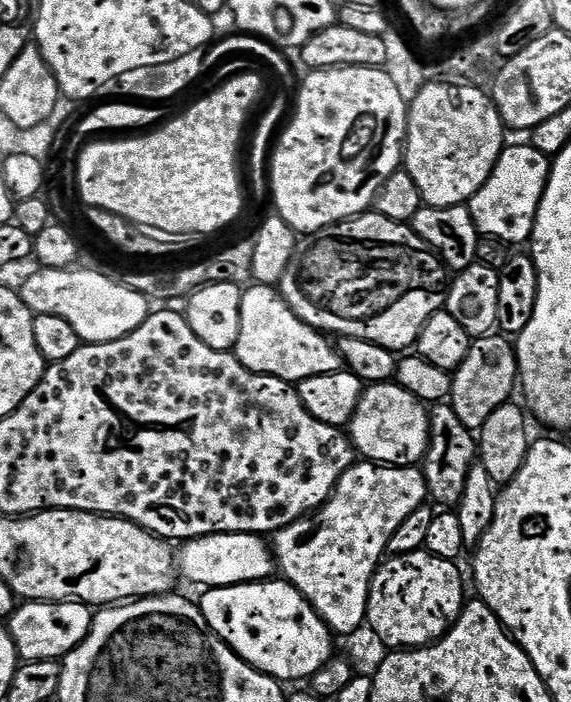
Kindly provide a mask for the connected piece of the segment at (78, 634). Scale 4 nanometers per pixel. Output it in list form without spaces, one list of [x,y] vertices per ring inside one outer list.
[[[27,601],[9,617],[8,629],[23,661],[60,660],[87,638],[93,615],[80,601]]]

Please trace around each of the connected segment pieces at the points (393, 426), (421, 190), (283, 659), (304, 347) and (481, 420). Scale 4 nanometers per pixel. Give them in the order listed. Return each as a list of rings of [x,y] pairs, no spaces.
[[[395,382],[369,384],[352,415],[346,432],[352,447],[365,461],[391,464],[393,468],[411,468],[419,465],[428,452],[430,442],[429,409],[410,390]]]
[[[433,82],[426,85],[420,91],[408,106],[408,137],[404,140],[404,159],[402,161],[403,171],[410,174],[410,178],[414,178],[414,186],[418,186],[418,194],[421,201],[430,208],[449,208],[450,206],[458,206],[459,204],[467,205],[469,200],[474,198],[474,194],[478,194],[478,190],[482,190],[482,186],[490,178],[490,174],[494,170],[494,166],[498,162],[501,152],[506,147],[506,139],[504,140],[504,132],[506,133],[506,125],[500,112],[496,108],[496,101],[492,99],[487,91],[483,92],[477,85],[472,82]]]
[[[269,578],[259,580],[253,584],[239,584],[238,586],[226,586],[225,588],[210,588],[199,593],[198,603],[210,630],[238,654],[250,666],[254,666],[267,676],[275,680],[287,682],[287,680],[311,681],[318,670],[322,670],[334,659],[332,652],[332,640],[334,633],[326,626],[326,622],[312,609],[310,602],[297,588],[289,584],[283,578]]]
[[[253,283],[245,287],[241,294],[242,323],[238,330],[238,342],[234,354],[246,370],[259,376],[269,376],[285,380],[289,386],[298,386],[306,378],[318,378],[318,374],[334,374],[345,367],[344,358],[335,343],[331,344],[329,337],[318,328],[311,328],[280,295],[279,287],[270,284]]]
[[[493,334],[490,336],[481,336],[473,339],[470,346],[470,354],[466,354],[466,362],[462,362],[462,366],[458,366],[452,378],[452,394],[450,403],[454,414],[458,414],[458,418],[462,418],[462,426],[479,430],[489,418],[494,410],[498,410],[504,404],[509,403],[513,399],[512,391],[518,388],[518,365],[516,362],[516,349],[513,341],[504,334]]]

